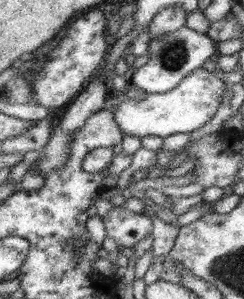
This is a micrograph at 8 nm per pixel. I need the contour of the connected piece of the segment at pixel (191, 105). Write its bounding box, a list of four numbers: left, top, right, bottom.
[113,67,228,137]

